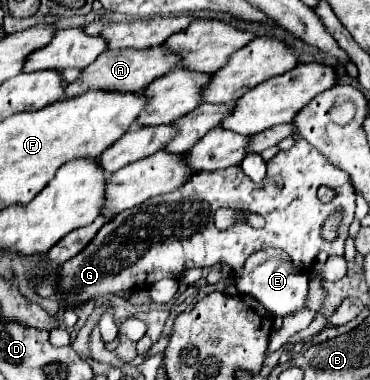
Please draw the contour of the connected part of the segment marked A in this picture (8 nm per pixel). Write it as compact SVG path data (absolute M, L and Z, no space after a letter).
M126 48L126 50L106 50L104 54L100 54L88 68L82 70L82 74L78 76L76 82L68 84L62 98L74 98L74 96L82 96L90 90L104 90L104 92L140 92L140 88L144 88L144 84L150 84L154 78L164 76L166 72L170 72L176 66L176 60L180 60L180 56L172 56L172 52L168 52L166 48L148 48L148 50L134 50L134 48Z

